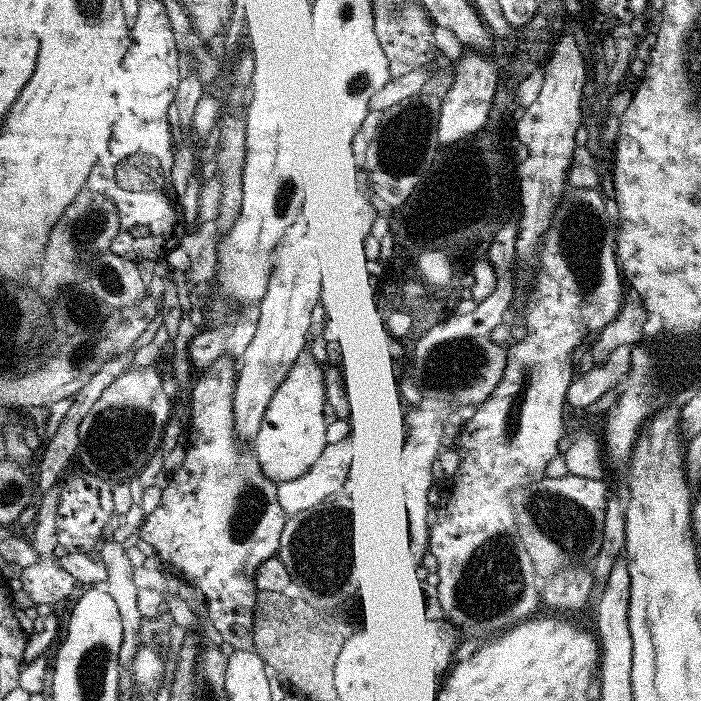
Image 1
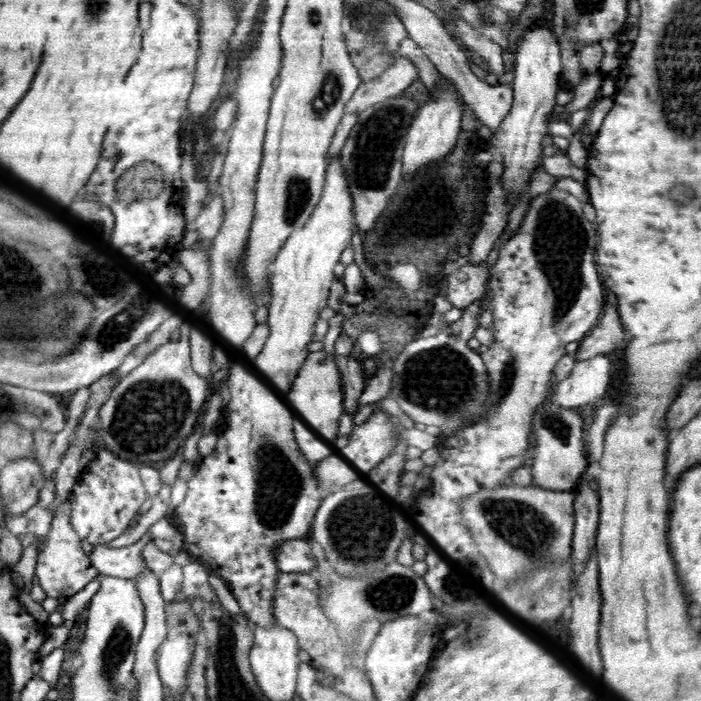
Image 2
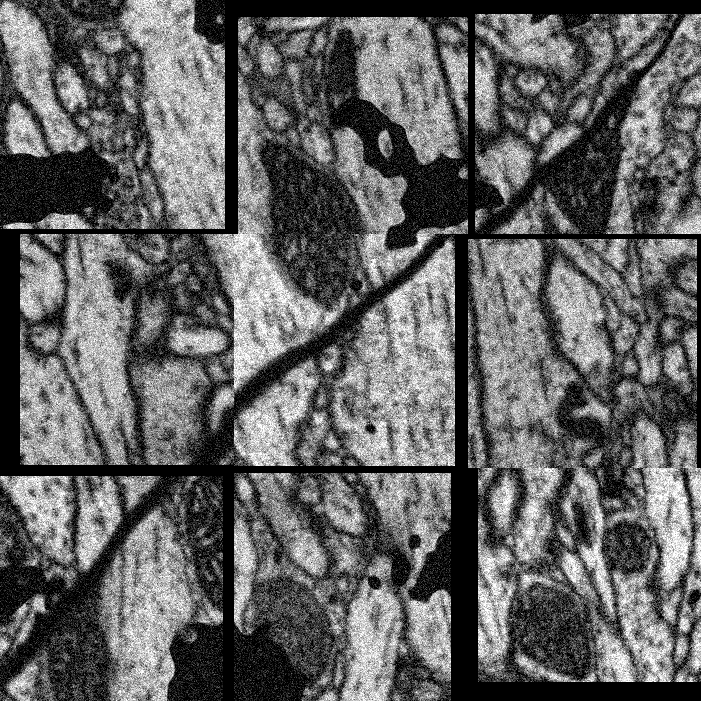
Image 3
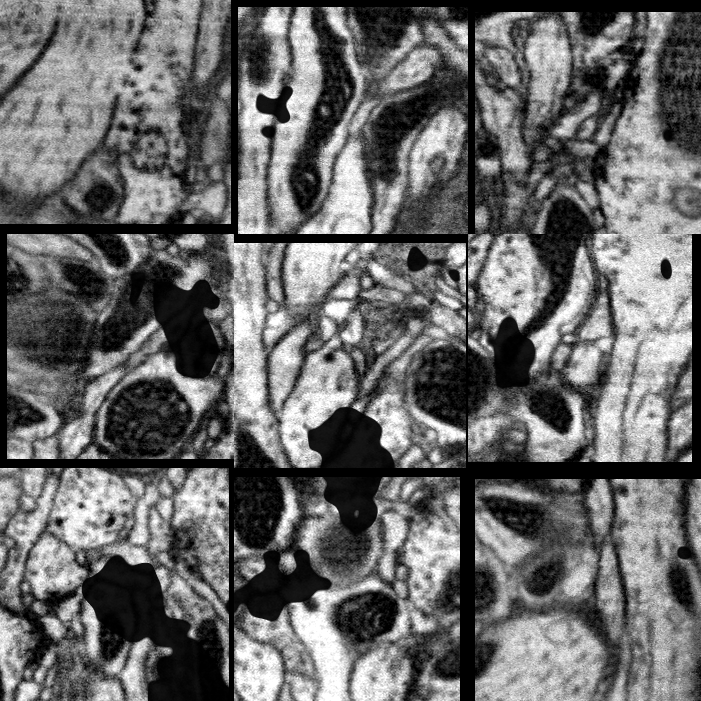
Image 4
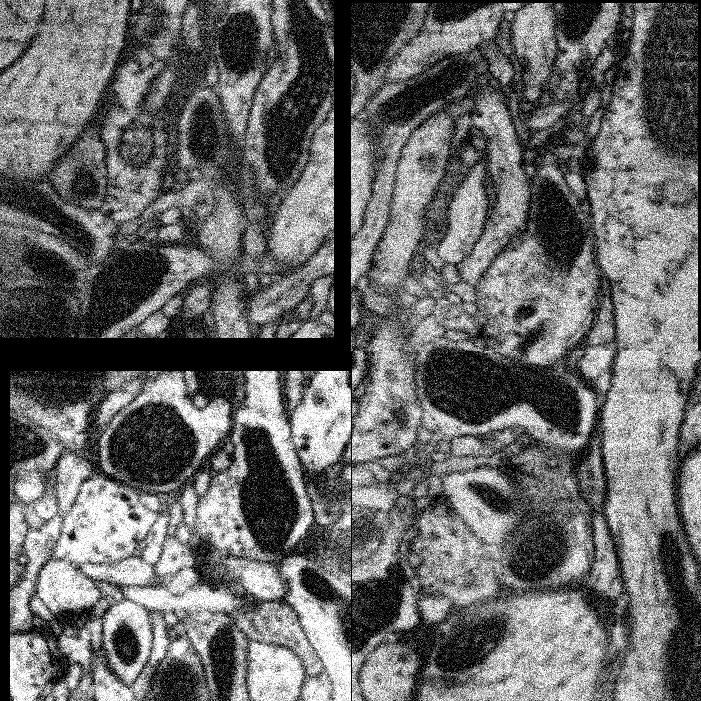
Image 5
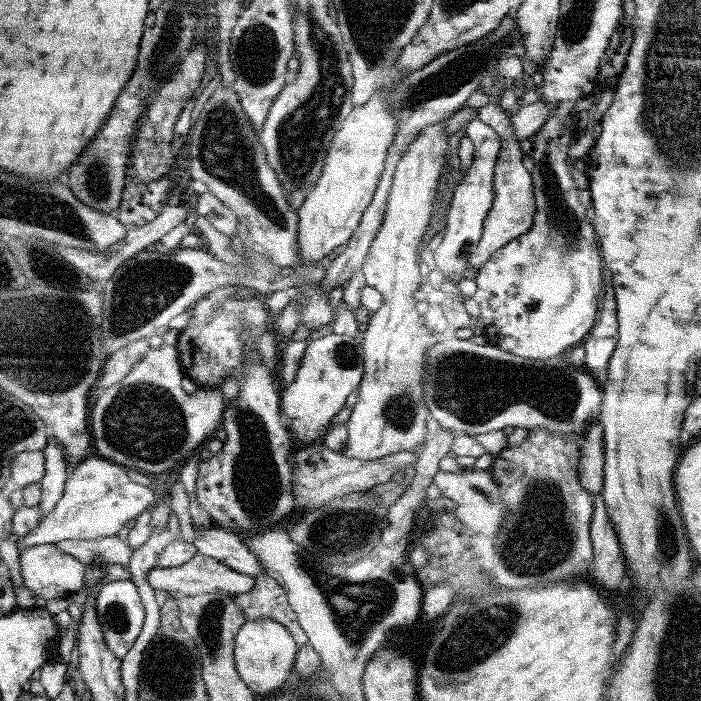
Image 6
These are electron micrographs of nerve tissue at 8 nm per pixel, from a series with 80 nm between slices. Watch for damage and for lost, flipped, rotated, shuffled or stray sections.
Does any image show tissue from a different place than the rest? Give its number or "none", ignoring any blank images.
3

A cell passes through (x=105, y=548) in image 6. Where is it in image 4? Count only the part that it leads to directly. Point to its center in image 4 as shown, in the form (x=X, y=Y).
(x=137, y=558)

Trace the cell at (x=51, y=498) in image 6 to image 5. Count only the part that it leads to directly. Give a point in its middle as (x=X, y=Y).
(x=72, y=471)

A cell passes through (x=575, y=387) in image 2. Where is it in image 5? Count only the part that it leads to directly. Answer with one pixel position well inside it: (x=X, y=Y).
(x=599, y=359)

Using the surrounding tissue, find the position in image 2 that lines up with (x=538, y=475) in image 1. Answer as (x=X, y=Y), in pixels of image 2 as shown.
(x=511, y=487)

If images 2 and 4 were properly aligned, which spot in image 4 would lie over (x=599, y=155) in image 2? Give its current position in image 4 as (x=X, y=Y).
(x=610, y=162)

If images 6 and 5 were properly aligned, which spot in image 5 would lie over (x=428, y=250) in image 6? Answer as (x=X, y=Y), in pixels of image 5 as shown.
(x=424, y=253)

